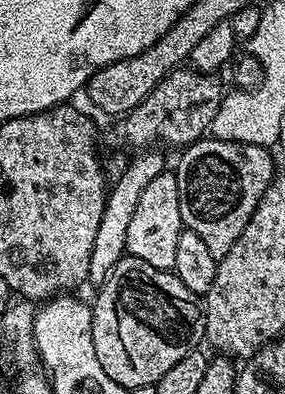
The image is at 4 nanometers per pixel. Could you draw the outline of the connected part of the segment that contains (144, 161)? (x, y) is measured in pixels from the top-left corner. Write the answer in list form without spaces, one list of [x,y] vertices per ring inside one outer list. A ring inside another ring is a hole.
[[[158,149],[139,150],[131,158],[120,181],[116,181],[109,188],[104,213],[100,217],[100,225],[96,225],[96,241],[92,241],[92,257],[88,257],[86,277],[91,284],[106,283],[112,269],[116,269],[116,265],[120,265],[120,261],[128,254],[126,249],[128,224],[132,221],[132,213],[136,213],[136,205],[140,205],[140,193],[144,193],[144,189],[148,189],[148,185],[152,185],[152,181],[156,181],[156,177],[160,177],[168,167],[165,157],[154,150]]]

